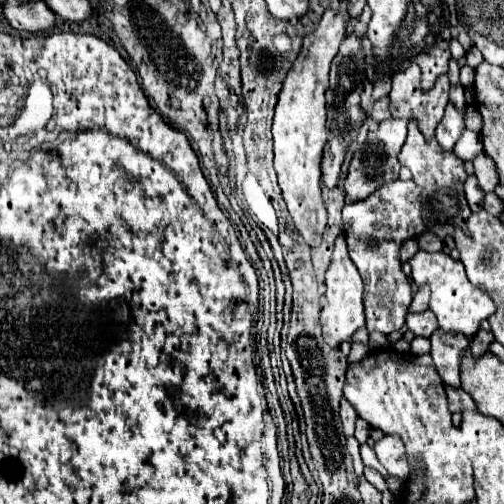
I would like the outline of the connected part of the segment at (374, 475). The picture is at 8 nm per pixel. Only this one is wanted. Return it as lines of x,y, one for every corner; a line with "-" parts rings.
364,466
364,475
365,475
366,479
372,485
377,487
377,489
379,491
384,491
384,490
388,489
385,479
378,471
376,471
368,466

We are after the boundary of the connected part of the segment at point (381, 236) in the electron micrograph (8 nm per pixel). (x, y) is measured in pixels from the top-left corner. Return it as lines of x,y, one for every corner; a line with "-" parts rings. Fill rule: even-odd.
390,181
364,201
346,205
342,211
344,233
350,257
364,279
364,311
368,331
398,331
412,301
410,283
400,267
400,245
404,239
418,237
426,227
422,219
422,189
414,181

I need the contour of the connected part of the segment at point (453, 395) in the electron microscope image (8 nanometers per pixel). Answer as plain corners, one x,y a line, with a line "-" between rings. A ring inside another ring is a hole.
446,385
446,395
448,395
448,401
450,401
450,411
452,411
452,413
456,413
456,411
462,413
462,411
466,411
466,409
470,409
470,411
476,409
470,393
466,393
464,389
456,389
456,387

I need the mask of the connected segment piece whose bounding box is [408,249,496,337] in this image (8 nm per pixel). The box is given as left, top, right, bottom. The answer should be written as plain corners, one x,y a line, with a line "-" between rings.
418,251
410,261
412,267
412,279
416,285
430,285
432,297
430,297
430,309
436,313
438,323
444,331
462,331
466,337
472,337
480,321
488,319
496,307
492,299
484,293
484,289
472,285
466,277
464,265
460,261
454,261
446,253
428,253
428,251

